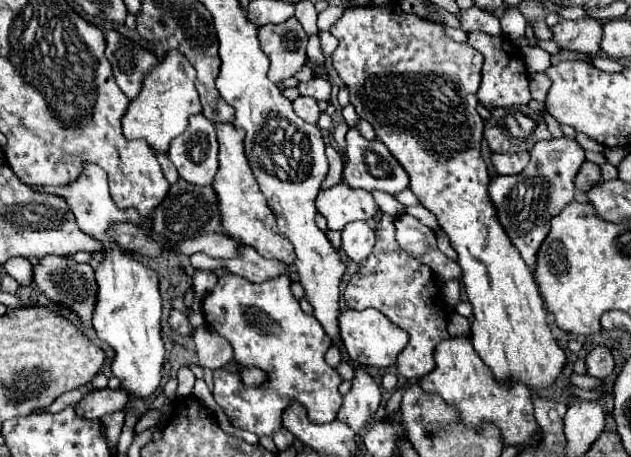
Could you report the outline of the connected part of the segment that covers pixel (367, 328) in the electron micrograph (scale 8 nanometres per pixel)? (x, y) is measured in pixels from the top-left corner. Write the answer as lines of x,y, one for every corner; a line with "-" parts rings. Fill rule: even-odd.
374,308
368,310
342,310
338,316
340,326
340,340
348,352
348,356
364,366
376,366
376,368
388,368
396,362
398,352
404,350
408,342
408,334
394,326
384,314
380,314

